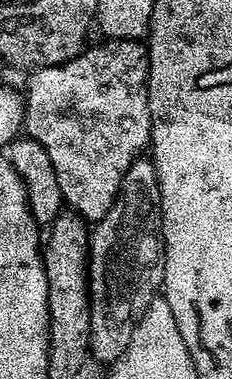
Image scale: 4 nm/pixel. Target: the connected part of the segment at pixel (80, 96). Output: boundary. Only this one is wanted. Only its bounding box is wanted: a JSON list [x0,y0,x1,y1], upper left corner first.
[24,44,152,224]

